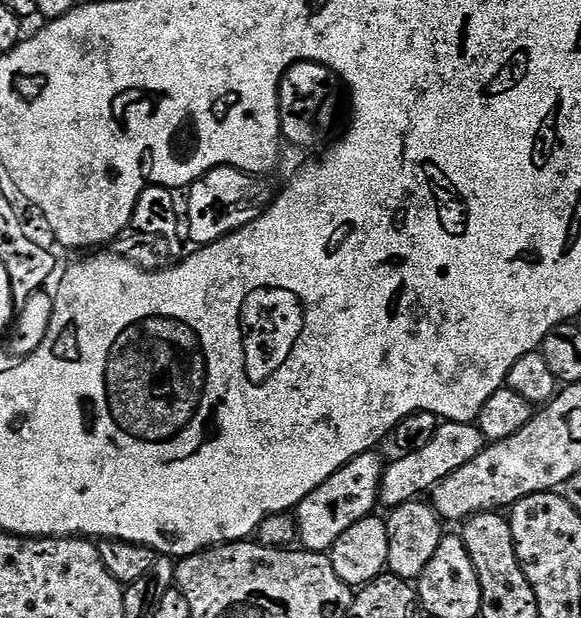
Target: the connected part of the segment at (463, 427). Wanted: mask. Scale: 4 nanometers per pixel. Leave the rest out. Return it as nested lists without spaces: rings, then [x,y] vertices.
[[[443,421],[439,425],[436,436],[424,448],[420,448],[411,454],[402,454],[394,463],[387,465],[382,472],[382,483],[378,493],[379,503],[386,508],[393,508],[421,499],[425,492],[433,491],[452,472],[464,468],[464,464],[471,462],[481,451],[486,449],[488,443],[482,431],[477,425],[469,422],[447,422]]]

